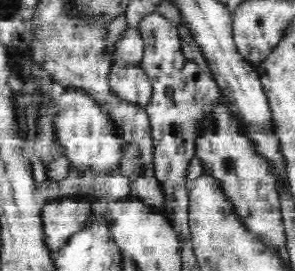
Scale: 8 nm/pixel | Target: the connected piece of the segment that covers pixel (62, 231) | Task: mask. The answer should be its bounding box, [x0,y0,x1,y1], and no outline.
[41,198,98,252]

